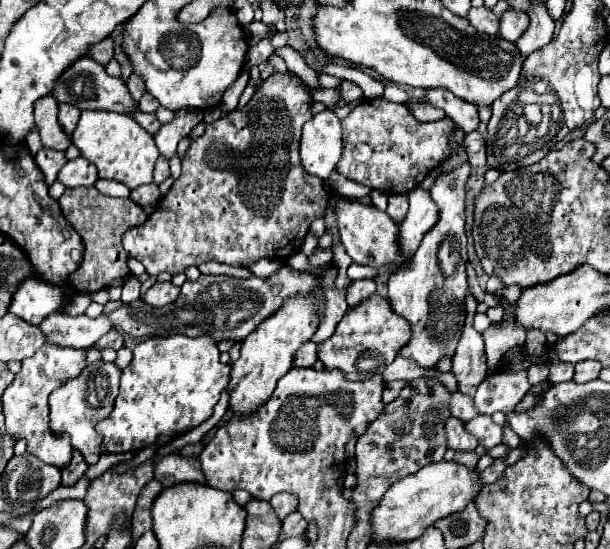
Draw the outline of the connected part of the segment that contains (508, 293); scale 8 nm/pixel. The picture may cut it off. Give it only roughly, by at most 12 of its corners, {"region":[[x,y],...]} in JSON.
{"region":[[504,286],[496,292],[512,304],[518,302],[522,294],[520,286]]}

